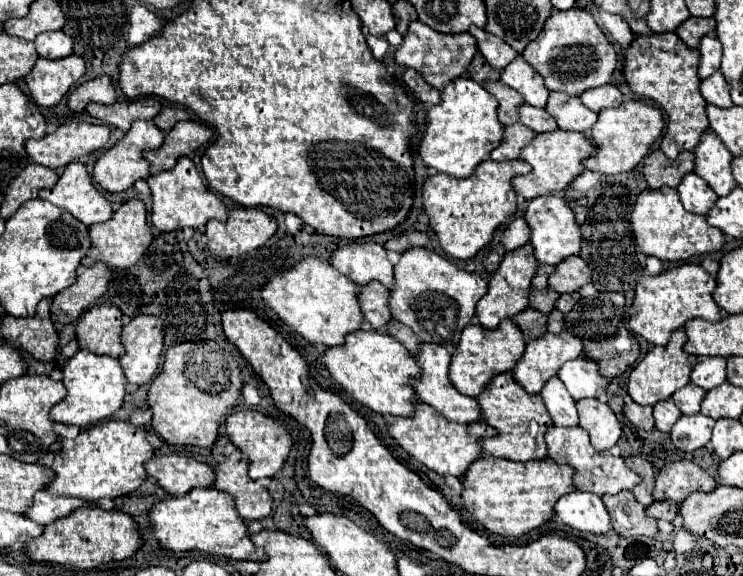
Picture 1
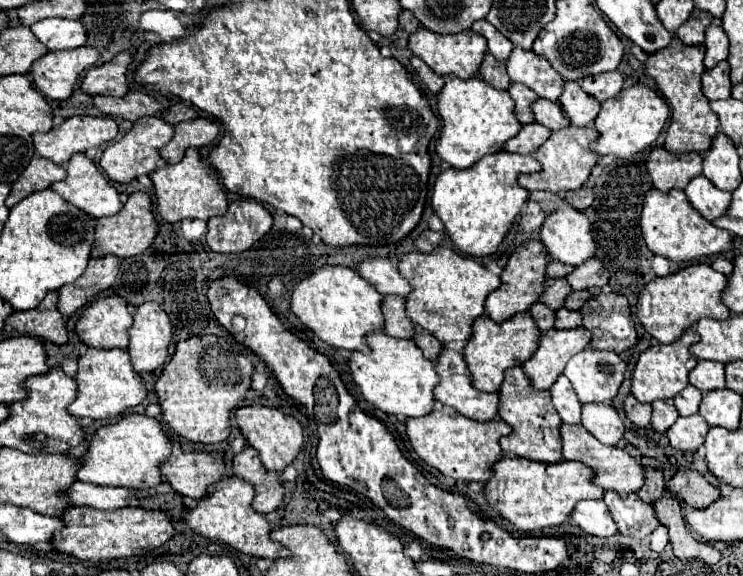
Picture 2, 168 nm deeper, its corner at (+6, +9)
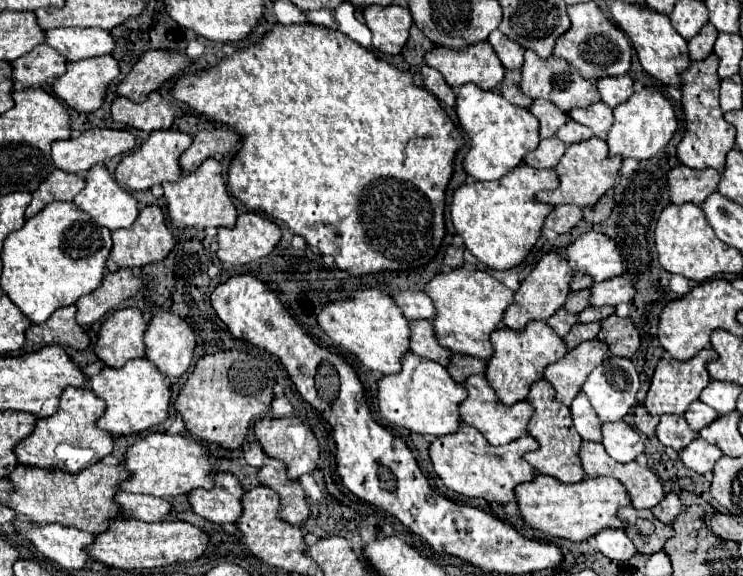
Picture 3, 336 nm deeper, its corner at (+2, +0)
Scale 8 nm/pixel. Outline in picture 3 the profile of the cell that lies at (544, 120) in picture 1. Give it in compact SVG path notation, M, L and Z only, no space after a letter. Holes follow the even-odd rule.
M569 121L567 125L559 127L557 131L557 137L565 143L565 145L573 145L573 143L581 143L581 141L587 141L593 137L593 131L585 125L579 125L577 121Z

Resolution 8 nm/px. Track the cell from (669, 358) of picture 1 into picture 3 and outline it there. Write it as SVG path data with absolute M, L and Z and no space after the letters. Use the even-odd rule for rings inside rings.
M703 349L699 355L693 359L681 363L675 359L661 359L655 367L655 375L651 379L651 387L645 399L645 407L651 415L683 415L687 407L699 399L701 391L707 387L711 381L707 373L707 363L711 359L717 359L717 353L713 349Z

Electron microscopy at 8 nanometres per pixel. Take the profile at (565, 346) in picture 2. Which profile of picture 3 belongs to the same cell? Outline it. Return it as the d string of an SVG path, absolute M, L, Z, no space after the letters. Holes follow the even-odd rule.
M599 339L583 341L579 347L571 349L563 359L551 363L545 369L545 379L555 387L557 401L567 407L573 403L585 379L589 377L589 371L593 371L593 367L601 365L607 359L609 349L605 347L603 351L603 345L605 343L601 343Z

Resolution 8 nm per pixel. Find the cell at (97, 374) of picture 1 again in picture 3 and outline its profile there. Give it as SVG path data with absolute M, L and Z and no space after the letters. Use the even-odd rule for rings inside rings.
M131 359L121 369L105 367L99 375L91 377L89 383L91 391L107 403L105 415L97 421L97 427L103 431L109 431L113 435L133 435L153 431L153 427L163 423L169 415L171 383L147 359Z

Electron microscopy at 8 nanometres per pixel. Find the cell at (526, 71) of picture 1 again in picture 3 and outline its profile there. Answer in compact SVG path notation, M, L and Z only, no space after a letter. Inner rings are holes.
M527 49L525 51L525 63L523 63L521 71L523 71L521 91L525 95L529 95L531 99L549 99L551 103L555 103L565 113L569 113L575 107L589 107L589 105L601 101L601 95L597 91L595 81L581 77L575 67L569 67L569 63L565 63L565 59L557 59L557 57L541 59L535 51Z

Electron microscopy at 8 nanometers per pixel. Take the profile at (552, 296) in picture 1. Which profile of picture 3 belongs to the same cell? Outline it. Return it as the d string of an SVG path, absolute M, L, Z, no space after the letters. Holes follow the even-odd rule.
M589 289L569 293L567 303L565 303L565 309L569 313L581 313L585 307L591 307L591 303L589 303Z

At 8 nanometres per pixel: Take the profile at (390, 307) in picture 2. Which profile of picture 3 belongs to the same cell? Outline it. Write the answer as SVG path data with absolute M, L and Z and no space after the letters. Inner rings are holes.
M411 321L411 351L419 357L431 359L449 367L451 351L441 347L435 337L435 329L429 321Z

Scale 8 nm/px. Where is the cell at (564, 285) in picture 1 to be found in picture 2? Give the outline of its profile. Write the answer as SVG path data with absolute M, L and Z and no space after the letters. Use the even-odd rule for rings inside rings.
M589 258L589 262L575 266L573 272L567 276L567 282L573 290L603 288L607 280L609 280L609 272L603 268L603 264L597 258Z

